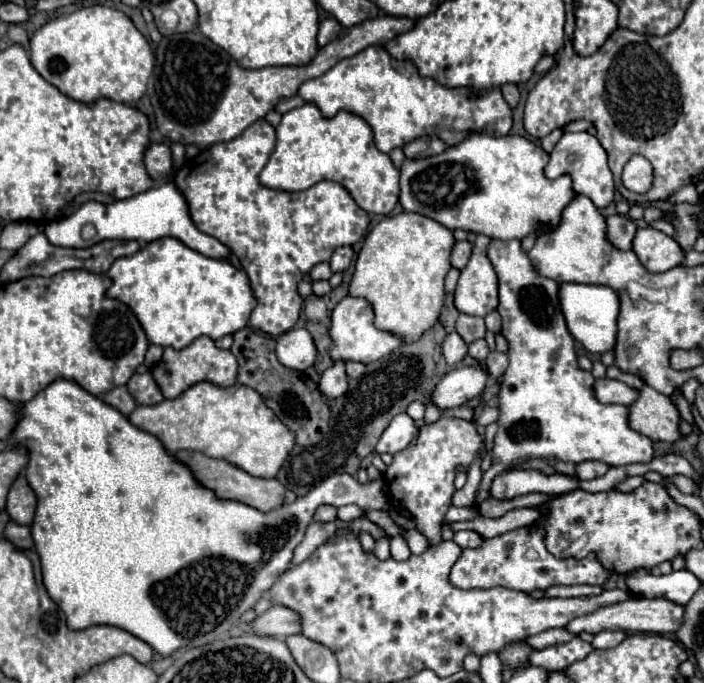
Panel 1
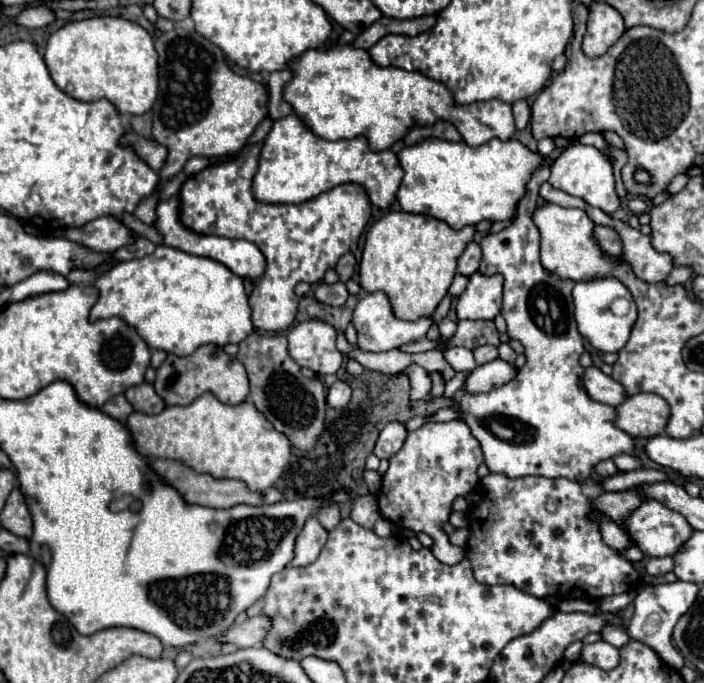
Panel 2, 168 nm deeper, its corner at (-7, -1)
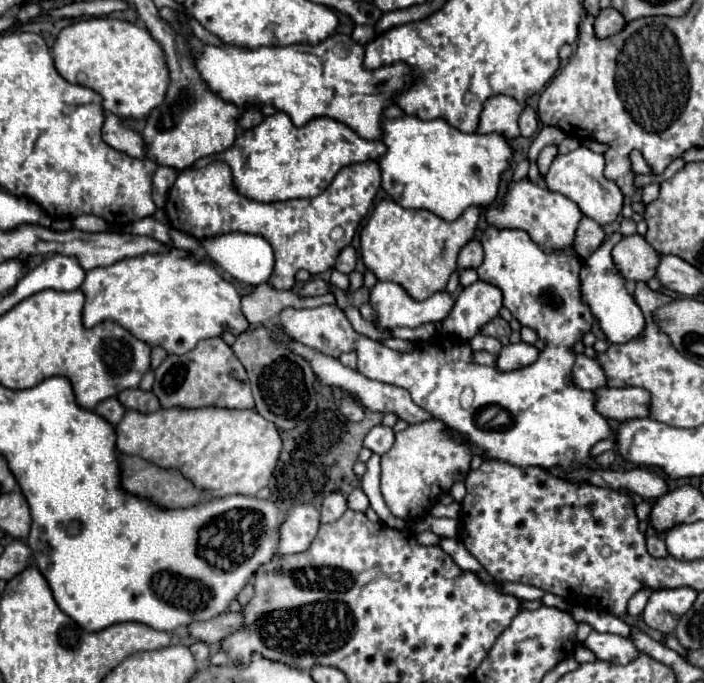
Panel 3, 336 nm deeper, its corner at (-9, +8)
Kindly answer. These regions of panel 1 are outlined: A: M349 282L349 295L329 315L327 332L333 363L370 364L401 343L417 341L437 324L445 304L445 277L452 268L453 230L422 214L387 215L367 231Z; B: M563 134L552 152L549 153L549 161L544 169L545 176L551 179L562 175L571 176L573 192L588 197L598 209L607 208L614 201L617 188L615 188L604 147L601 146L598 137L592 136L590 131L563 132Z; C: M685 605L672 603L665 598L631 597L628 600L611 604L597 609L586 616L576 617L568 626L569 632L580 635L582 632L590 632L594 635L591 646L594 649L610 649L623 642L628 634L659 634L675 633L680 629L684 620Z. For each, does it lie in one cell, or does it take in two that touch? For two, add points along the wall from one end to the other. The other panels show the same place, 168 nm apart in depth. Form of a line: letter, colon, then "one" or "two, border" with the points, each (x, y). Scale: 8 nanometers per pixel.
A: two, border (349, 295), (363, 297), (372, 308), (373, 323), (380, 329), (392, 333), (402, 342)
B: one
C: two, border (627, 634), (620, 629), (614, 629), (599, 631), (594, 635)

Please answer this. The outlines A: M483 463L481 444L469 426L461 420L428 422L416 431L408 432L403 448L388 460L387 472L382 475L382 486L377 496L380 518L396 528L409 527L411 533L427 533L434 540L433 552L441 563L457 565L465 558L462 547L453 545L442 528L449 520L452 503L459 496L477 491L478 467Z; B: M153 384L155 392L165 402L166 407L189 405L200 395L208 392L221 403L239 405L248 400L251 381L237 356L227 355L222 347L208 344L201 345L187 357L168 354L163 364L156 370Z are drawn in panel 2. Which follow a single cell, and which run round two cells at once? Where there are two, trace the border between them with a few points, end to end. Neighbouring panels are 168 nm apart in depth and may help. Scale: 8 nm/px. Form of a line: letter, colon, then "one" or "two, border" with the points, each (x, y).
A: one
B: one

